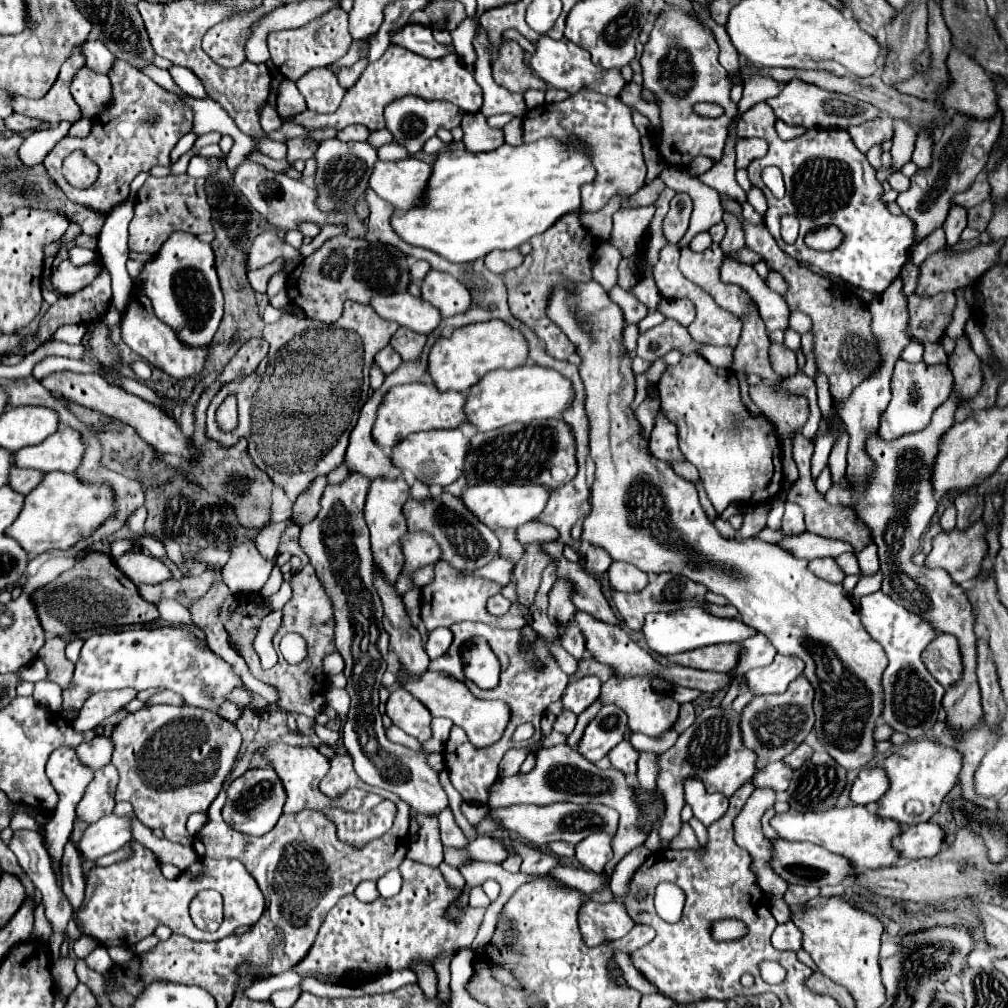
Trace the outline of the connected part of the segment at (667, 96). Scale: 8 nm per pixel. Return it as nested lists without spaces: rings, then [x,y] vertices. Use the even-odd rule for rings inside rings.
[[[669,7],[659,13],[651,31],[645,51],[641,55],[643,67],[643,87],[651,89],[661,101],[661,121],[663,131],[653,135],[657,147],[667,163],[687,167],[697,155],[707,155],[719,161],[727,137],[727,127],[737,115],[737,105],[729,99],[729,73],[719,65],[719,47],[715,35],[703,25],[697,11],[685,13],[679,7]],[[711,101],[725,109],[725,117],[707,119],[693,113],[693,103]],[[671,145],[671,147],[669,147]],[[681,155],[681,157],[679,157]]]

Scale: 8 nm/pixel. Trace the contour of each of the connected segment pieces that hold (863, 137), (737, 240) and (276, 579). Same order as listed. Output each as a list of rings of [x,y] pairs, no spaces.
[[[883,117],[881,121],[867,121],[865,125],[857,125],[847,131],[861,153],[867,153],[873,145],[883,145],[893,139],[893,125],[889,117]]]
[[[727,213],[723,215],[723,221],[727,225],[727,233],[723,237],[723,241],[719,243],[723,253],[737,253],[739,249],[745,247],[745,241],[743,241],[743,233],[741,233],[741,223],[735,221],[735,217],[729,217]]]
[[[274,566],[270,575],[270,578],[268,579],[267,583],[264,585],[264,587],[261,589],[260,594],[263,597],[269,597],[272,594],[276,593],[282,583],[283,583],[284,579],[283,579],[283,574],[280,571],[280,567]]]

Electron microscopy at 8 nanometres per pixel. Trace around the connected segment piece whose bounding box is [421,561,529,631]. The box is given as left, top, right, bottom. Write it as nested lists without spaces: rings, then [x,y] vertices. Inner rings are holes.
[[[439,561],[435,565],[435,579],[421,589],[421,619],[429,631],[433,631],[437,627],[451,627],[453,623],[461,623],[461,621],[485,621],[485,623],[501,625],[501,629],[521,627],[521,625],[529,623],[529,613],[521,605],[515,605],[511,609],[511,613],[507,613],[505,617],[491,617],[487,613],[487,609],[485,609],[487,599],[499,591],[501,591],[499,583],[469,575],[469,573],[463,575],[461,569],[453,567],[451,563]]]

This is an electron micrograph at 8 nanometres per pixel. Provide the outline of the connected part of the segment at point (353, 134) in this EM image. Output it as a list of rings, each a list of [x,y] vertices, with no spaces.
[[[351,125],[351,127],[345,127],[343,131],[339,131],[337,139],[341,139],[341,141],[367,141],[369,129],[363,125]]]

